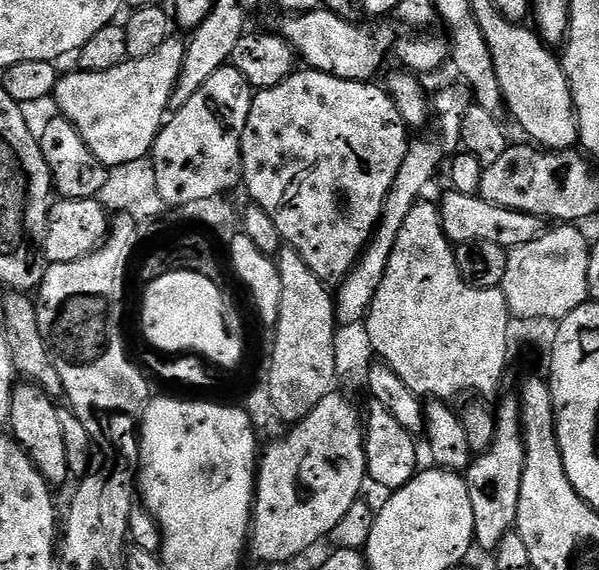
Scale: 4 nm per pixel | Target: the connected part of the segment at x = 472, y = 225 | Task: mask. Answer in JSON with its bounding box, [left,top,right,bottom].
[439,191,547,251]

